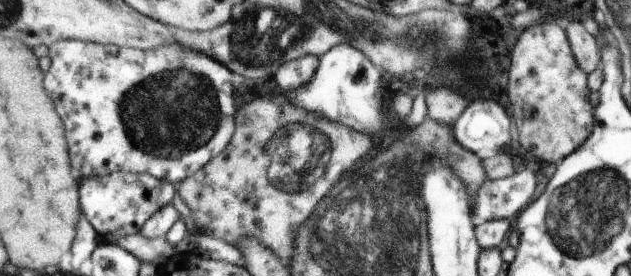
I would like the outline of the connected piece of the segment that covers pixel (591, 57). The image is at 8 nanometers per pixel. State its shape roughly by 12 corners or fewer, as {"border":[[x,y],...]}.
{"border":[[574,18],[565,23],[576,63],[591,73],[601,63],[596,39]]}

